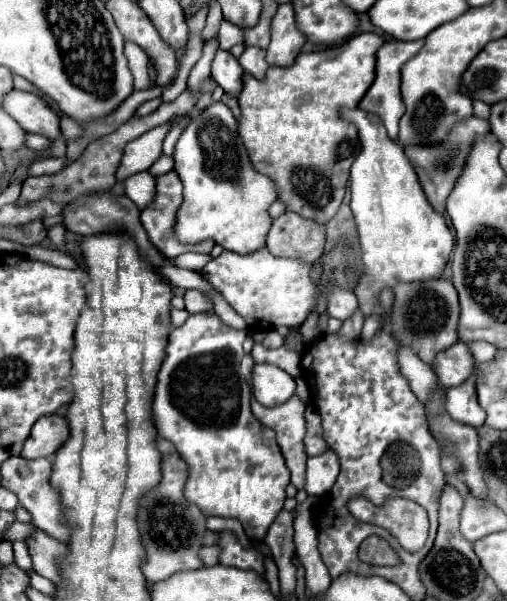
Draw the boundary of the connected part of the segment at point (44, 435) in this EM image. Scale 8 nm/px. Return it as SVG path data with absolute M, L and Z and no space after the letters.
M59 414L43 416L31 428L31 434L23 444L21 456L27 460L49 458L55 454L55 450L63 444L63 440L67 436L69 436L69 428L67 428L67 420L63 416L59 416Z

